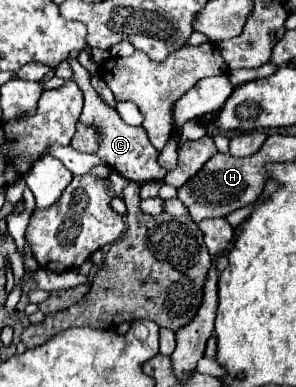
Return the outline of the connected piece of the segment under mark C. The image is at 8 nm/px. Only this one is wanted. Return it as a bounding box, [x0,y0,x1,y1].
[68,57,166,183]

